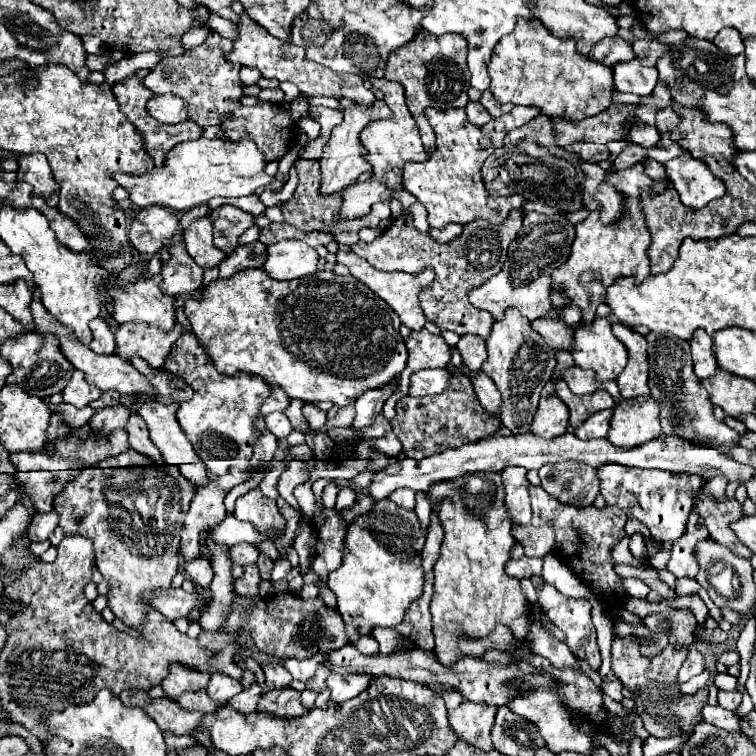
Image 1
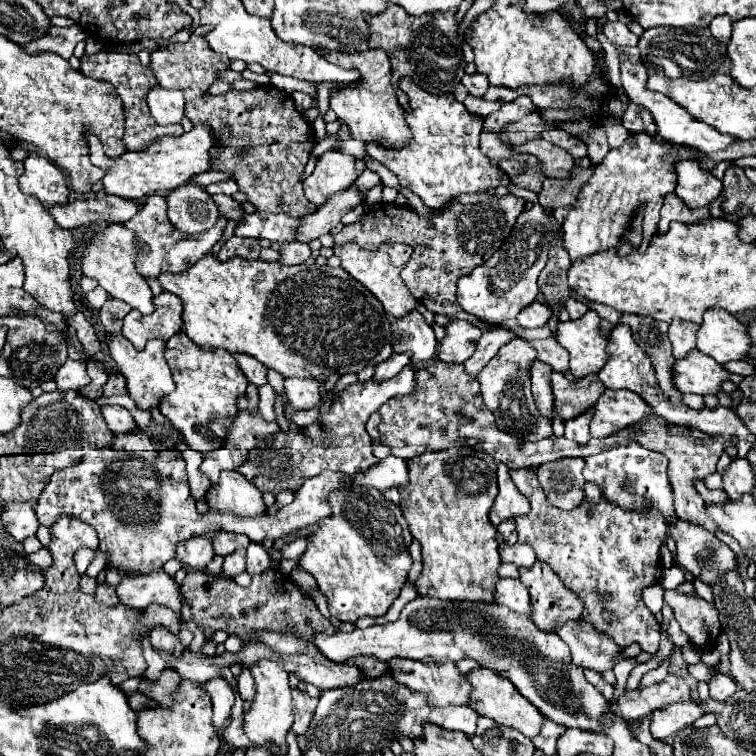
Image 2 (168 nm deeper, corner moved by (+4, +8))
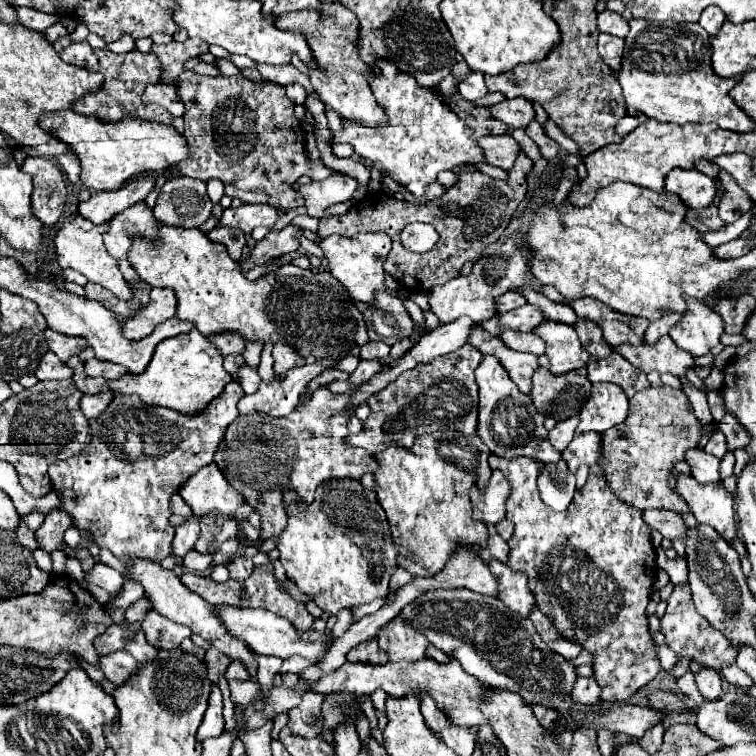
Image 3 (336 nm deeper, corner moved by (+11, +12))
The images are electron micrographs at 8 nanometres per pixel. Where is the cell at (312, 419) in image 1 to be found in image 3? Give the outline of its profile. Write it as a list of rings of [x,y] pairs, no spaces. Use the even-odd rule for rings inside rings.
[[[277,344],[273,346],[273,358],[275,358],[275,376],[277,378],[285,378],[287,372],[291,368],[297,368],[297,366],[303,366],[305,360],[301,356],[297,356],[297,352],[293,352],[293,348],[289,348],[287,344]]]

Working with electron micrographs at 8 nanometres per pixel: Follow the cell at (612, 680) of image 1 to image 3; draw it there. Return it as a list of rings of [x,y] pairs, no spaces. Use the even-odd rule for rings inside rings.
[[[577,678],[573,686],[573,700],[577,704],[599,704],[601,702],[601,686],[593,678]]]

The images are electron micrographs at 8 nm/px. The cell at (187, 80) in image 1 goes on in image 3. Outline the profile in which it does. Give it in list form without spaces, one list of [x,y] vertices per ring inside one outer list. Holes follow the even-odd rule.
[[[187,38],[185,42],[173,40],[163,46],[153,44],[153,54],[161,60],[161,66],[163,66],[161,82],[177,84],[177,78],[185,72],[185,62],[207,52],[209,52],[209,46],[197,38]]]

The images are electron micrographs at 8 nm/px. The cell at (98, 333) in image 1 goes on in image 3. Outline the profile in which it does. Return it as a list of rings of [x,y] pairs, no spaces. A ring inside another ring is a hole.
[[[45,332],[49,344],[51,344],[51,350],[63,360],[67,362],[71,356],[75,354],[81,354],[85,348],[87,348],[87,342],[83,338],[77,338],[77,336],[61,336],[59,332]]]

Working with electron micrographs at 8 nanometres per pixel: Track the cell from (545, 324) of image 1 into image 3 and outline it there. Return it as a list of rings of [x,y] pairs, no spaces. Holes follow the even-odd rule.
[[[505,292],[503,296],[499,296],[497,298],[497,310],[501,310],[501,312],[509,312],[509,310],[513,310],[513,308],[519,308],[519,306],[525,306],[527,304],[527,300],[525,300],[525,296],[521,294],[521,292]]]

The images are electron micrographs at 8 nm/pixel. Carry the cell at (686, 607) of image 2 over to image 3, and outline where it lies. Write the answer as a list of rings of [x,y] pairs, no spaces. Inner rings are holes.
[[[675,586],[673,594],[669,596],[667,600],[667,612],[661,620],[661,632],[665,634],[665,640],[667,640],[667,646],[671,650],[677,652],[679,658],[689,658],[689,660],[695,660],[699,662],[701,666],[709,666],[709,668],[715,668],[717,672],[723,668],[723,664],[733,664],[735,662],[735,650],[731,648],[729,640],[719,632],[715,630],[709,620],[705,620],[695,604],[693,604],[693,598],[691,598],[691,592],[689,592],[689,586]]]

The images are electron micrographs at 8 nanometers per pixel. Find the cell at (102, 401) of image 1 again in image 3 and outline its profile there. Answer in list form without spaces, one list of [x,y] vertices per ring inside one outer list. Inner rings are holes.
[[[73,356],[69,364],[73,368],[73,382],[83,394],[94,395],[99,392],[109,392],[109,384],[105,378],[91,378],[85,374],[85,364],[79,360],[79,356]]]

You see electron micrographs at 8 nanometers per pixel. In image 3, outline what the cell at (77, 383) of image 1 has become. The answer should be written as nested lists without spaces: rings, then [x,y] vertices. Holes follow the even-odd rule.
[[[51,350],[47,352],[47,356],[41,358],[41,364],[35,372],[35,376],[39,380],[63,380],[63,378],[71,378],[73,376],[73,370],[61,362]]]

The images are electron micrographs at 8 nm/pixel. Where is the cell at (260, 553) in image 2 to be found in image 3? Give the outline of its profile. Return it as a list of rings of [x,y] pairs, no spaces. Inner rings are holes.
[[[235,556],[235,558],[227,564],[227,568],[229,568],[231,578],[235,578],[235,580],[245,580],[245,578],[249,578],[249,574],[253,572],[253,562],[247,560],[247,558],[243,558],[243,556]]]

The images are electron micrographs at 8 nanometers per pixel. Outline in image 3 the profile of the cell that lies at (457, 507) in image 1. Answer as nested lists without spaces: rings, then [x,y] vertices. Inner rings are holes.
[[[431,432],[417,440],[413,448],[389,446],[385,452],[377,454],[377,460],[381,462],[381,468],[375,472],[377,498],[387,514],[393,540],[397,540],[397,544],[405,548],[405,554],[399,556],[399,568],[407,570],[415,578],[429,578],[431,574],[441,572],[453,552],[457,552],[461,546],[471,548],[477,556],[481,554],[487,544],[489,532],[485,524],[471,518],[473,504],[469,490],[473,486],[481,492],[485,490],[493,472],[487,462],[489,454],[489,448],[485,448],[479,436],[461,436],[453,432]]]

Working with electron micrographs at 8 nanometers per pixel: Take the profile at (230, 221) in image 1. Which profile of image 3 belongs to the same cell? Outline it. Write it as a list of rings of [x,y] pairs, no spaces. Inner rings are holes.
[[[137,202],[133,206],[129,206],[117,218],[113,218],[109,222],[109,226],[111,226],[109,232],[105,232],[105,246],[113,254],[113,258],[117,258],[117,260],[127,260],[129,249],[133,244],[134,238],[137,238],[137,236],[143,236],[149,242],[157,242],[159,240],[157,238],[159,236],[159,222],[153,218],[153,210],[145,202]]]

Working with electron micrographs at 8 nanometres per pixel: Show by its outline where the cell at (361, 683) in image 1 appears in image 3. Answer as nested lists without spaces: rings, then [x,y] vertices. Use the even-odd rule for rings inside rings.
[[[371,638],[371,640],[367,640],[367,642],[361,642],[359,646],[355,646],[349,654],[347,654],[347,658],[351,660],[351,662],[373,662],[373,664],[383,664],[383,662],[387,662],[387,656],[379,650],[379,646],[377,646],[377,638]]]

